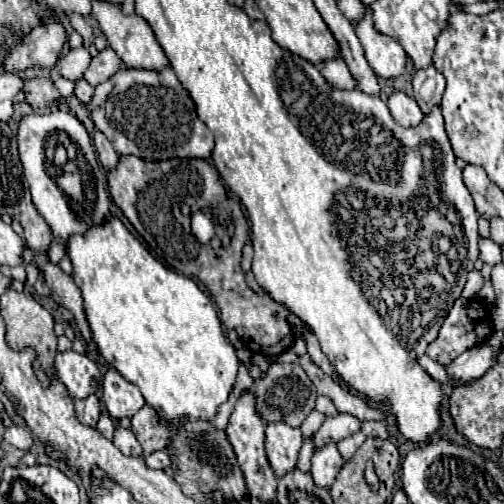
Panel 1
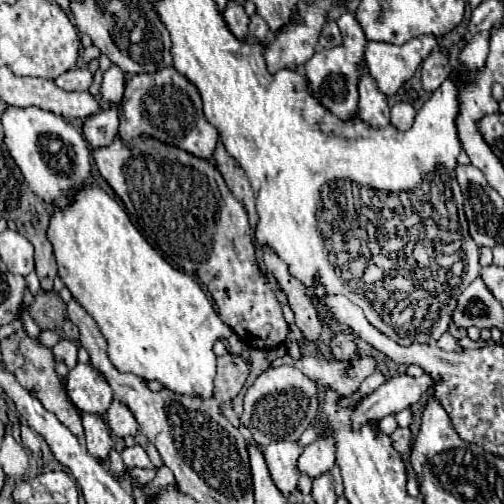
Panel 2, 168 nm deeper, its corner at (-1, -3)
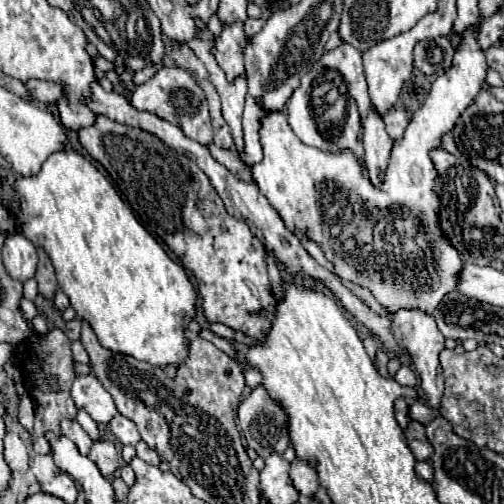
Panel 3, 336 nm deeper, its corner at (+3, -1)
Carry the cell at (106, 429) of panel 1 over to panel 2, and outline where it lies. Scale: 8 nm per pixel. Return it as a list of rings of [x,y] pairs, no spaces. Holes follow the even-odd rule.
[[[111,449],[111,453],[109,453],[109,467],[111,467],[111,473],[113,473],[115,477],[119,477],[119,473],[125,471],[125,465],[123,465],[117,449]]]

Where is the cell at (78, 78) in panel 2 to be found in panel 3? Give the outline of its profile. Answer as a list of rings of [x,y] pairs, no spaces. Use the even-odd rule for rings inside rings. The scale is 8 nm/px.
[[[29,79],[25,83],[25,87],[27,87],[29,95],[31,95],[31,101],[45,103],[45,105],[55,103],[61,97],[61,93],[63,93],[61,85],[51,83],[51,81],[39,81],[39,79]]]

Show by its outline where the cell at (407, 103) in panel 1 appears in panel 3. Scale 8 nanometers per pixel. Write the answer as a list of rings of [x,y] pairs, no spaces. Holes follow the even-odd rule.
[[[391,109],[383,115],[383,123],[385,123],[385,129],[389,133],[389,137],[393,141],[399,141],[407,129],[407,123],[409,123],[409,117],[403,109]]]

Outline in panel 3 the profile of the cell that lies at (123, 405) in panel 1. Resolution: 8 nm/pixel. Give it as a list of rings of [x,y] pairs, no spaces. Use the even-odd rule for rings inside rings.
[[[123,415],[113,417],[113,421],[109,423],[109,429],[113,431],[113,435],[117,437],[117,441],[121,441],[123,445],[137,445],[141,441],[141,435],[137,431],[137,427],[133,425],[133,421],[129,421]]]

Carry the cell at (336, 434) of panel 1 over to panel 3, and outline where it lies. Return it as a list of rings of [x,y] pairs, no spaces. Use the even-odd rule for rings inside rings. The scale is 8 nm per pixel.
[[[293,461],[291,463],[291,481],[295,485],[295,489],[299,491],[299,495],[315,495],[315,491],[319,489],[319,481],[317,481],[317,473],[313,469],[313,463],[305,463],[305,461]]]

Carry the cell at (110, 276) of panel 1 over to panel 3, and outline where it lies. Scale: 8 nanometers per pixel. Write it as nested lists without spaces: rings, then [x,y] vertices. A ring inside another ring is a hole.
[[[63,147],[43,163],[37,175],[19,175],[13,189],[15,195],[9,211],[21,227],[21,235],[25,235],[35,247],[45,249],[53,261],[59,287],[69,297],[77,317],[91,325],[99,343],[115,353],[127,353],[139,361],[149,361],[151,365],[181,365],[189,355],[183,331],[187,329],[189,319],[195,319],[197,293],[183,267],[177,265],[163,245],[139,223],[131,207],[121,199],[93,161],[71,147]]]

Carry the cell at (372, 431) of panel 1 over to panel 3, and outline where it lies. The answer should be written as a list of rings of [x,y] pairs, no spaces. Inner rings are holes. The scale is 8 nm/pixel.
[[[411,421],[409,427],[405,429],[405,435],[407,435],[409,447],[413,449],[417,461],[429,461],[435,449],[433,449],[433,445],[429,443],[429,439],[425,435],[425,427],[417,421]]]

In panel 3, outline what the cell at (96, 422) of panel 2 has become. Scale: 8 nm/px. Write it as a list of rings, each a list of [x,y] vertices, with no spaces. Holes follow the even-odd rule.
[[[95,441],[89,451],[89,459],[99,467],[103,477],[113,477],[119,467],[119,455],[111,441]]]

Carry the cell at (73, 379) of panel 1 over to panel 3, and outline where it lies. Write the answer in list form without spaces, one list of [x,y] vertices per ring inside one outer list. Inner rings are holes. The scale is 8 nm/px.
[[[79,375],[71,387],[71,397],[79,409],[93,417],[97,425],[107,425],[117,415],[111,395],[95,375]]]

